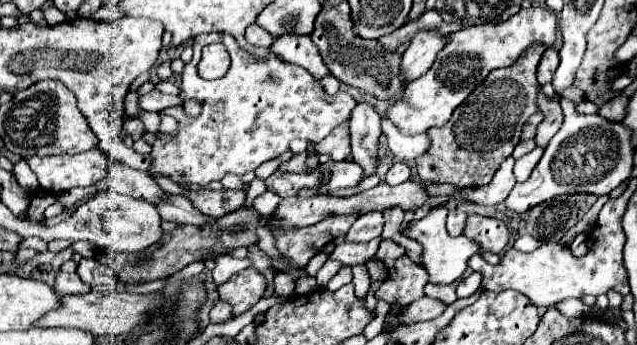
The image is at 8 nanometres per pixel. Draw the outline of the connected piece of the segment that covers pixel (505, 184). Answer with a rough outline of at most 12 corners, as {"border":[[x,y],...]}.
{"border":[[507,157],[492,182],[459,188],[467,201],[492,206],[515,185],[513,157]]}

